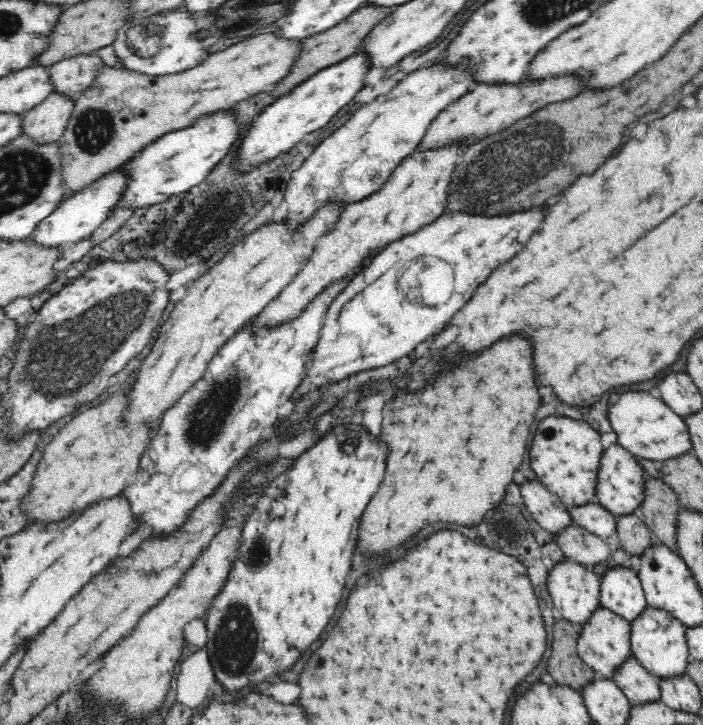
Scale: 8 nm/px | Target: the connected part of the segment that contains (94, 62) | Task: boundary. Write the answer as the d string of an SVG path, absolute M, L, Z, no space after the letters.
M80 55L71 59L60 60L48 68L48 76L52 83L52 92L74 100L81 91L92 86L94 76L104 66L98 55Z

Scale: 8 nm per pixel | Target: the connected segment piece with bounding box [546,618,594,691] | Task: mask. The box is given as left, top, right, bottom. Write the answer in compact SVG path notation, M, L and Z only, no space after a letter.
M564 618L554 622L552 654L546 666L548 674L558 684L566 684L579 691L594 678L593 669L589 668L577 653L576 640L580 630L582 630L581 624Z

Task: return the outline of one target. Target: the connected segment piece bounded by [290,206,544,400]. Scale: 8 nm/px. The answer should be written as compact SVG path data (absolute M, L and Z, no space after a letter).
M540 206L528 212L512 212L506 216L474 216L464 214L461 210L446 211L418 232L389 243L328 307L324 326L319 332L320 340L311 354L310 368L290 399L296 400L308 390L320 388L328 382L337 383L346 379L348 374L355 375L357 372L392 364L394 360L410 354L412 348L420 342L432 340L474 296L476 288L490 276L490 272L520 252L530 234L540 228L544 220L542 210L544 208Z

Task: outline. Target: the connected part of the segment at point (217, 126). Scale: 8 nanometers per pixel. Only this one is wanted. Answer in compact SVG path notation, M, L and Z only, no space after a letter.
M230 109L203 116L188 128L169 132L156 139L118 168L126 179L126 188L122 190L122 196L114 208L143 210L186 192L200 184L238 140L238 124Z

